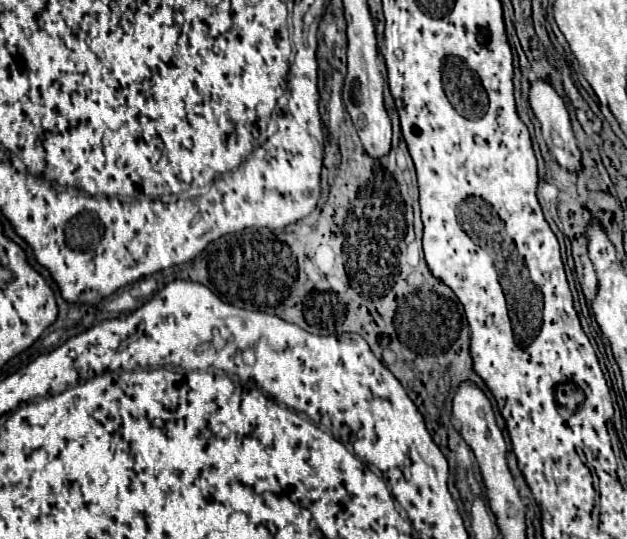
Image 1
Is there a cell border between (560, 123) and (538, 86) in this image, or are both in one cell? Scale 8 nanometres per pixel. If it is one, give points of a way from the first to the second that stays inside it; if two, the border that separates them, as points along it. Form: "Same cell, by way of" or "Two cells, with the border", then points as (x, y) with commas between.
Same cell, by way of (555, 103)

